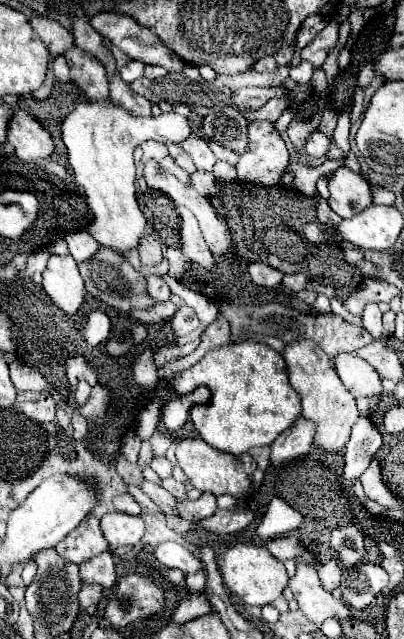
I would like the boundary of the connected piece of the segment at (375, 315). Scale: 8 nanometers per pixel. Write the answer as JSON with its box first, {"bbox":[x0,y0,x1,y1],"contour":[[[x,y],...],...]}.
{"bbox":[362,304,384,340],"contour":[[[368,304],[368,306],[364,308],[362,324],[364,324],[364,328],[366,328],[366,330],[376,338],[376,340],[382,340],[382,338],[384,338],[382,312],[378,310],[378,304]]]}

